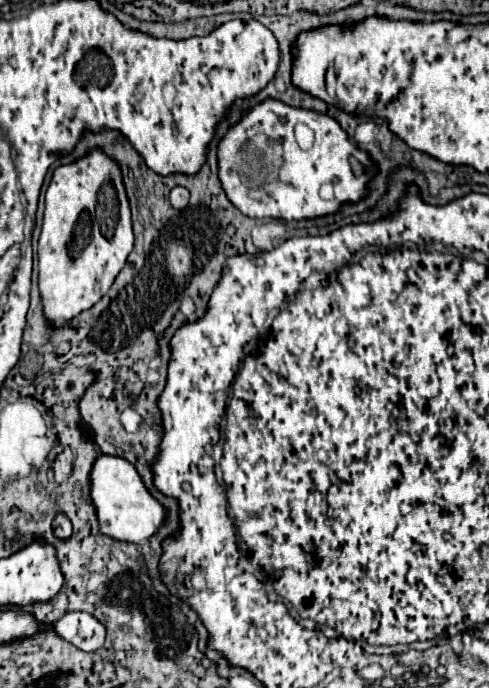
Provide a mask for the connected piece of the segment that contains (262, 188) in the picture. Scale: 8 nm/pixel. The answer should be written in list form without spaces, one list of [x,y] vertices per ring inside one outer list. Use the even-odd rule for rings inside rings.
[[[267,98],[261,104],[249,108],[243,112],[241,120],[233,124],[225,136],[217,144],[217,170],[219,170],[219,182],[229,198],[229,202],[243,212],[249,218],[283,218],[283,220],[303,220],[303,218],[317,218],[323,214],[337,212],[343,202],[357,202],[367,194],[367,182],[375,174],[375,166],[369,160],[369,156],[357,148],[355,142],[347,138],[347,132],[329,116],[313,112],[313,110],[303,110],[303,108],[293,108],[287,106],[279,100]],[[295,124],[307,124],[315,132],[315,144],[311,150],[301,150],[295,142],[293,128]],[[267,146],[279,146],[281,150],[281,166],[271,168],[271,152],[267,152]],[[323,184],[333,186],[333,198],[323,200],[319,196],[319,188]]]

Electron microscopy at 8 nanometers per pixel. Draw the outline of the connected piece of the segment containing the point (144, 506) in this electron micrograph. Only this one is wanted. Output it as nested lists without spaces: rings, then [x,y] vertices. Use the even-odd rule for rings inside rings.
[[[101,454],[93,462],[89,482],[91,482],[89,492],[91,492],[95,512],[97,512],[99,530],[103,534],[107,534],[115,540],[137,544],[157,532],[157,528],[161,526],[161,522],[165,518],[165,508],[149,494],[149,490],[145,488],[143,480],[139,478],[139,474],[131,462],[127,462],[125,458],[119,458],[119,456]]]

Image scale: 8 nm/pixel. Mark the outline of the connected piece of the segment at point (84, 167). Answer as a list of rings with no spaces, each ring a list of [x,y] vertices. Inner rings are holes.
[[[93,148],[83,158],[59,166],[53,172],[45,194],[45,218],[39,236],[39,290],[45,318],[55,328],[101,300],[134,246],[123,174],[121,170],[115,174],[115,168],[119,168],[119,164],[113,158],[99,148]],[[103,182],[105,186],[101,186]]]

